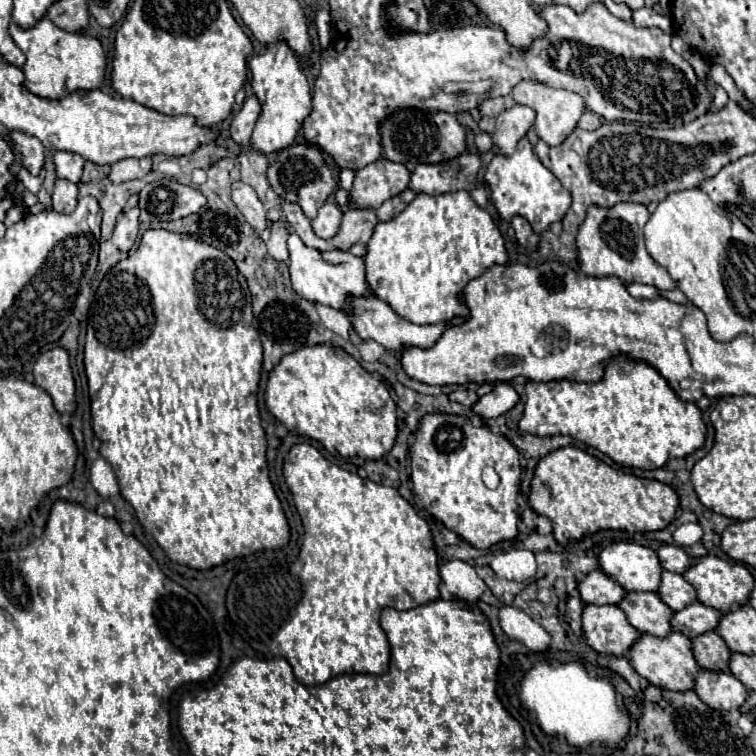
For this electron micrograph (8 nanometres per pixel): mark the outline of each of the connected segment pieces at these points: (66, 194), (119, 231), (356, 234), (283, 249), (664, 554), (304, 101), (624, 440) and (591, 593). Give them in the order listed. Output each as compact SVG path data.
M56 179L52 191L52 209L58 213L72 213L78 201L78 187L66 179Z
M134 207L118 219L112 239L120 251L128 251L134 245L138 235L138 215L140 215L140 209Z
M350 207L344 213L340 231L334 235L332 245L336 249L350 249L354 243L366 243L372 237L376 223L378 223L378 219L376 219L374 209Z
M276 221L272 223L272 235L270 241L266 243L268 253L276 259L276 261L288 261L290 253L288 253L288 225L284 221Z
M662 545L658 551L660 563L666 571L674 571L674 573L684 573L690 565L690 557L684 553L682 547L678 545Z
M284 43L270 45L264 55L254 55L248 67L252 71L252 91L262 105L262 115L256 123L250 143L260 153L270 155L294 143L302 121L312 111L312 95L298 57Z
M624 357L612 359L606 367L604 379L598 383L580 383L572 379L558 379L546 383L526 383L526 409L520 419L520 429L530 435L550 437L550 435L570 435L590 447L600 449L612 461L620 465L640 467L640 469L660 469L670 459L684 459L706 441L706 425L702 411L694 403L684 403L666 383L666 379L650 365L628 361Z
M594 569L584 579L580 579L578 591L584 603L594 603L594 605L606 605L606 603L618 605L626 593L624 587L620 587L616 581L604 575L600 569Z

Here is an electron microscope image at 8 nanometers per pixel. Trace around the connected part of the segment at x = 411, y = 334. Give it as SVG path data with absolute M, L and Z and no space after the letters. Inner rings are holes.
M362 297L362 299L350 299L352 303L352 315L348 315L348 319L352 321L356 333L362 337L362 339L372 339L376 343L380 343L382 347L390 349L390 351L402 351L402 349L408 349L408 347L420 347L420 349L430 349L436 345L436 341L442 337L442 333L448 329L448 327L454 327L454 325L462 325L464 319L462 317L456 317L452 321L442 321L442 323L436 323L436 325L414 325L410 321L406 321L404 317L400 317L386 301L378 299L378 297Z

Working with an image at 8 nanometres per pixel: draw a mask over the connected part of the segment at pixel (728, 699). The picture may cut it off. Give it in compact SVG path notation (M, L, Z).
M700 669L694 691L700 695L700 699L704 699L704 703L708 703L708 707L718 711L736 709L748 697L748 689L732 673L708 669Z

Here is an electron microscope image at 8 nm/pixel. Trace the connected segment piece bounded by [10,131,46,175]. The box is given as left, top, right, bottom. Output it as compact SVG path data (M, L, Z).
M10 131L10 141L14 149L22 155L22 165L32 173L38 175L44 165L44 147L36 137L30 137L22 131Z

